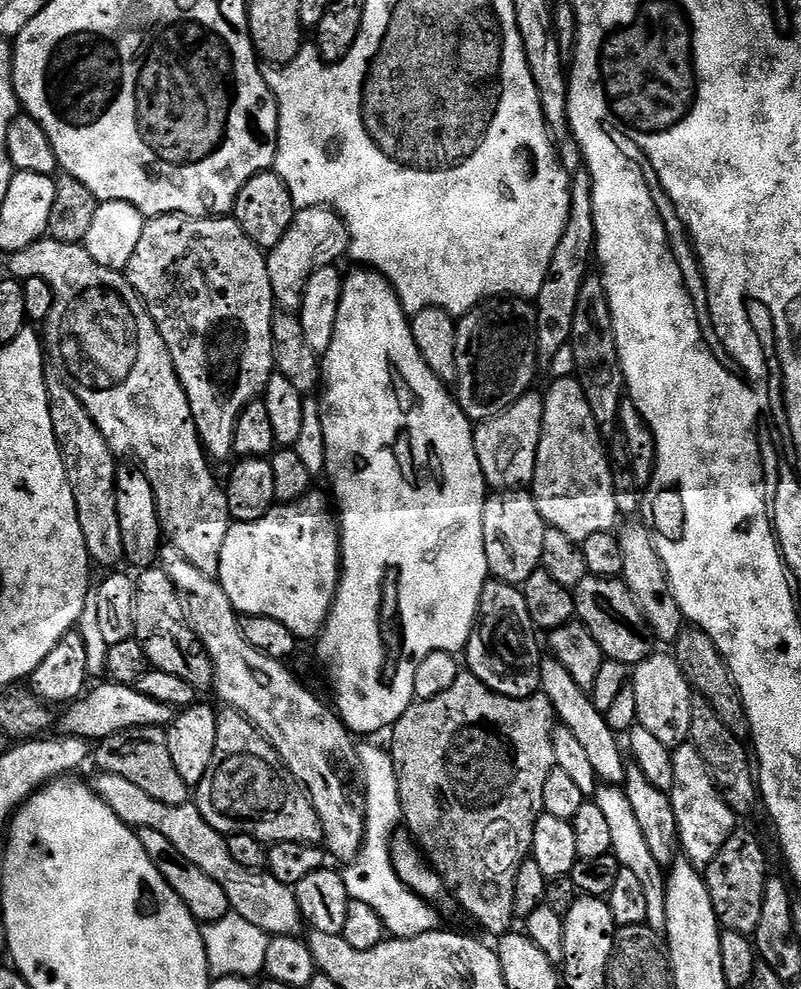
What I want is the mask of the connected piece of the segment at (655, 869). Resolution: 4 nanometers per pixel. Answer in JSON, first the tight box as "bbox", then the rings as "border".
{"bbox":[594,787,668,933],"border":[[[597,787],[594,803],[601,808],[602,815],[608,820],[612,843],[611,854],[616,857],[621,868],[631,870],[642,881],[646,893],[648,925],[656,932],[663,933],[666,926],[666,886],[668,885],[666,872],[658,862],[654,862],[654,857],[650,854],[650,845],[642,834],[642,826],[635,818],[634,809],[630,806],[623,787]]]}

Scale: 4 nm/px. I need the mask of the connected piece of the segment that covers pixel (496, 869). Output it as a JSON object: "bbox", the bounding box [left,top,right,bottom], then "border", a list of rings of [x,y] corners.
{"bbox":[390,670,556,938],"border":[[[462,670],[458,678],[454,678],[454,686],[450,690],[442,690],[429,700],[416,700],[398,718],[398,722],[393,724],[390,729],[392,735],[392,748],[390,755],[392,765],[398,778],[398,794],[400,795],[400,805],[404,811],[402,824],[407,831],[412,833],[412,839],[420,846],[420,851],[424,853],[429,864],[435,868],[437,874],[444,879],[445,889],[464,907],[464,912],[468,916],[473,916],[493,938],[505,936],[508,932],[513,931],[514,917],[514,878],[518,866],[529,859],[534,842],[534,826],[538,818],[543,813],[542,790],[546,786],[546,778],[550,778],[552,769],[556,767],[554,758],[554,742],[552,741],[552,730],[554,727],[554,713],[550,698],[546,698],[543,691],[535,692],[532,696],[527,696],[521,700],[515,700],[509,696],[498,694],[490,690],[476,677],[473,672]]]}

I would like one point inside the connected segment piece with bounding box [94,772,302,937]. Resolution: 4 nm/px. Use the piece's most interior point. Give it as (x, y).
(257, 896)

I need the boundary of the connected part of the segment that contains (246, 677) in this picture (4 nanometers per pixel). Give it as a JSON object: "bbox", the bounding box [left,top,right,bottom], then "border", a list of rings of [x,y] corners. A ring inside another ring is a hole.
{"bbox":[159,545,366,866],"border":[[[172,545],[160,549],[159,567],[174,582],[184,604],[184,615],[192,629],[198,634],[202,646],[208,651],[214,666],[214,692],[220,695],[220,704],[241,712],[259,732],[272,743],[272,749],[280,756],[281,762],[290,770],[290,774],[301,788],[308,793],[314,810],[322,822],[322,841],[327,855],[341,860],[347,866],[358,858],[364,845],[366,834],[366,802],[364,801],[364,771],[360,765],[360,753],[353,733],[344,726],[344,721],[331,707],[328,708],[288,669],[287,663],[266,658],[266,654],[258,654],[246,638],[240,633],[240,616],[234,610],[233,603],[215,577],[208,576],[190,565],[181,552]]]}

